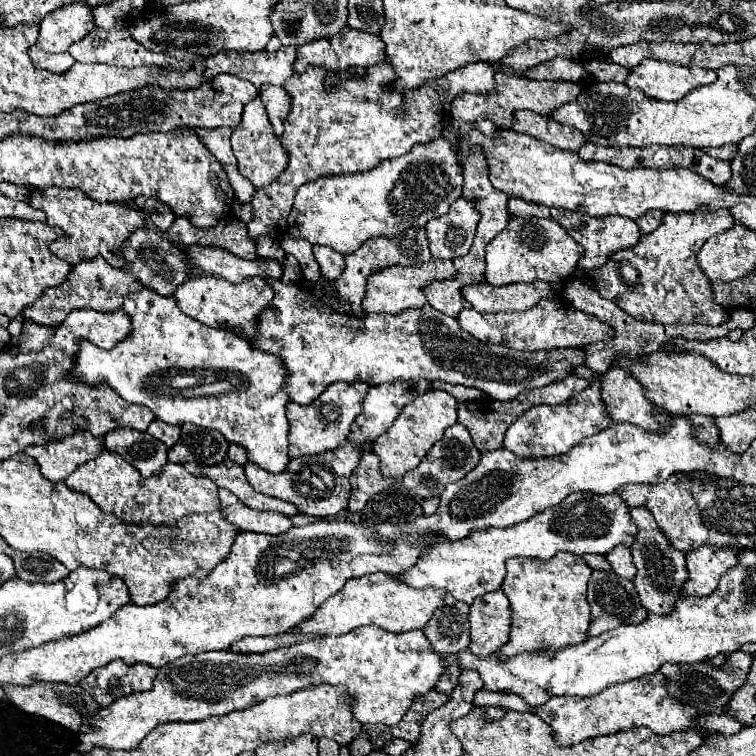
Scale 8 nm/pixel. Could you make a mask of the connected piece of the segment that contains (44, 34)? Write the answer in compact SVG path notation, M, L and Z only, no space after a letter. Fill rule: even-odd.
M73 3L45 15L39 23L37 47L46 53L67 52L71 43L93 31L93 11L87 3Z

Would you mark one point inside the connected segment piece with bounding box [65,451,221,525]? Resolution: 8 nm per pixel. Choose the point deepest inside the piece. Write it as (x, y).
(115, 486)

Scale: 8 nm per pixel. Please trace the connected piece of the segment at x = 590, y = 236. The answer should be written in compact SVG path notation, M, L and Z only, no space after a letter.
M509 199L507 207L509 207L509 213L517 215L517 217L519 215L521 217L549 217L549 219L557 221L585 249L585 255L579 261L579 267L583 271L603 265L613 251L633 247L641 237L637 223L633 219L627 219L627 217L589 217L589 215L583 215L583 213L571 213L567 209L555 209L555 207L543 207L543 205L527 203L523 199Z

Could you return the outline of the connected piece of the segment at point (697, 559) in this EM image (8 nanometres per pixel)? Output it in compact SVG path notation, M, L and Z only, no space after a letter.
M699 547L687 553L689 581L681 595L711 595L727 569L735 567L739 551L735 547Z

